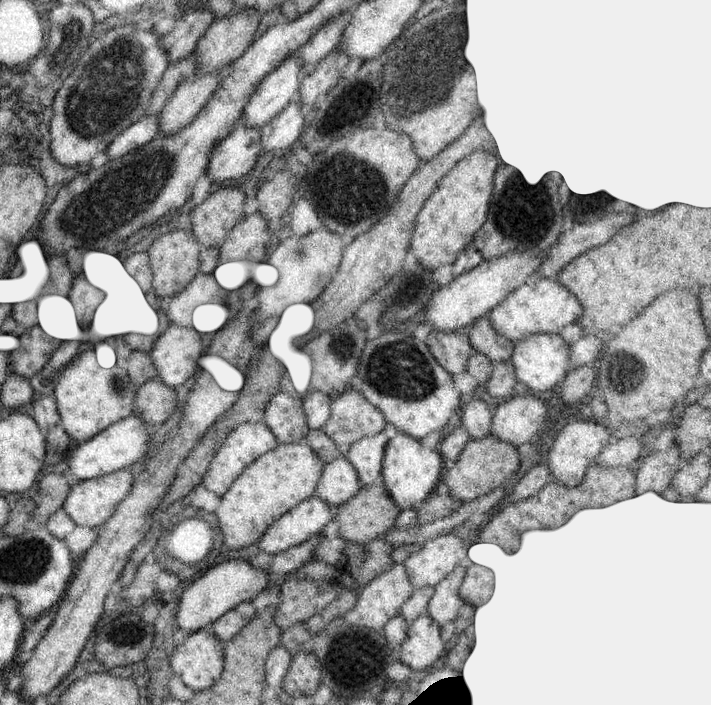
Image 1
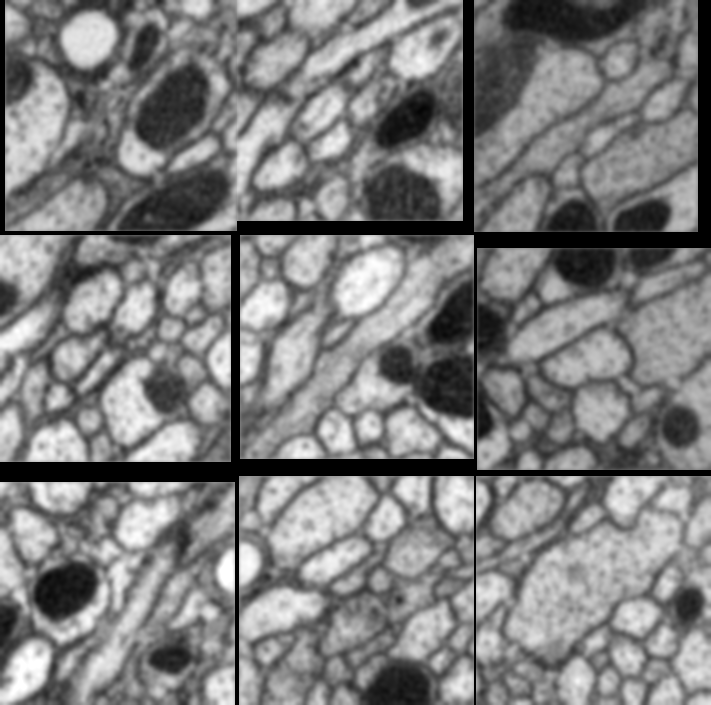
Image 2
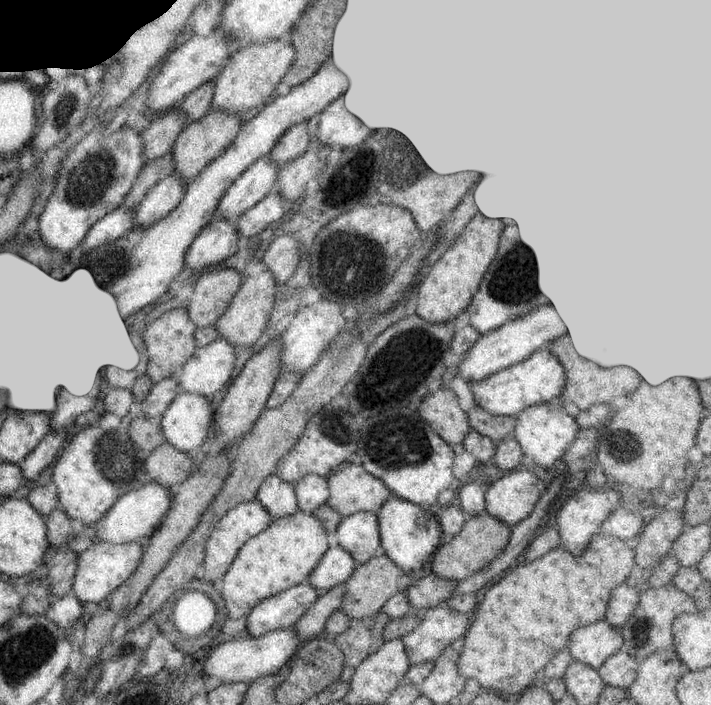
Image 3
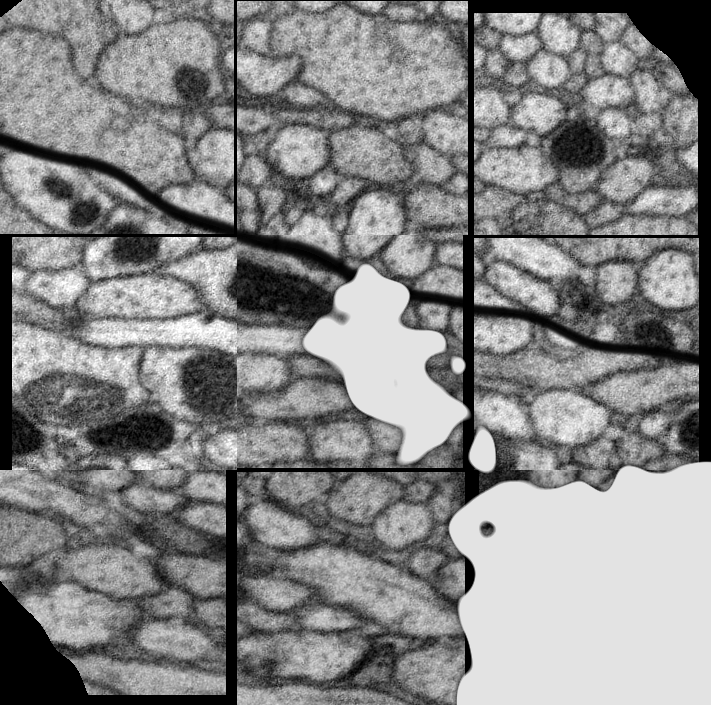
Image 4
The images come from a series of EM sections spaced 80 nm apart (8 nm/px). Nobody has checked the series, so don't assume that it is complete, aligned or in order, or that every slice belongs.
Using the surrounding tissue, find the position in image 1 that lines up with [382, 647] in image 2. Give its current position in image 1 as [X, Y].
[339, 616]

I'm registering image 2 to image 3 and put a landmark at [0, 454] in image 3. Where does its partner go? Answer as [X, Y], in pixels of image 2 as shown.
[48, 377]

